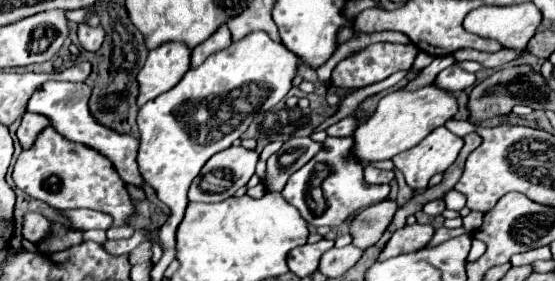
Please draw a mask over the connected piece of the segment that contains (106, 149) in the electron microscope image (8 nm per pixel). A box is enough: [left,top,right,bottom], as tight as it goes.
[28,81,144,187]

